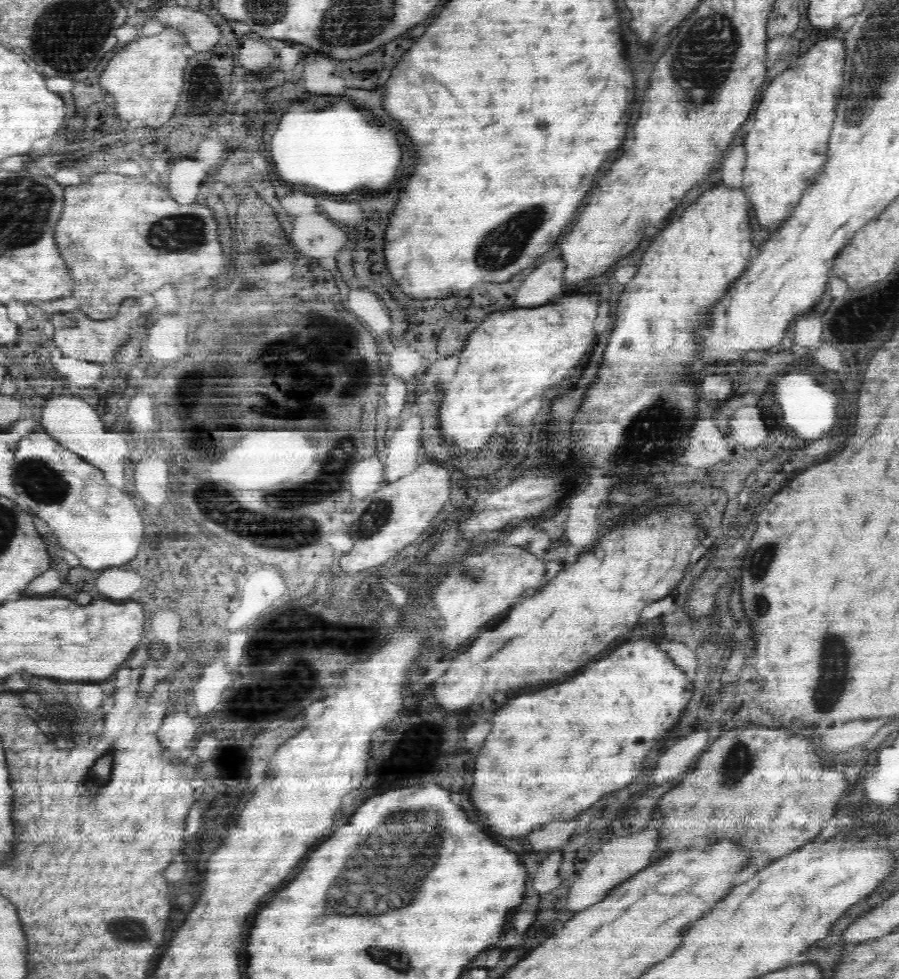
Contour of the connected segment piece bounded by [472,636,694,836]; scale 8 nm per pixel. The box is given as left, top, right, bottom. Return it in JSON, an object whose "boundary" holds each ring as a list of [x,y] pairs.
{"boundary":[[[650,636],[640,638],[636,642],[624,642],[620,644],[614,652],[610,652],[606,658],[588,664],[582,672],[578,672],[572,680],[562,682],[554,688],[546,688],[540,692],[530,692],[530,694],[520,694],[514,700],[508,700],[506,706],[502,706],[494,718],[492,718],[492,732],[486,738],[486,744],[482,748],[482,752],[476,758],[476,768],[474,768],[474,790],[472,790],[472,800],[476,804],[476,808],[480,808],[482,812],[490,812],[488,818],[488,826],[494,832],[500,832],[504,836],[522,836],[528,830],[536,830],[540,824],[550,822],[550,820],[568,820],[574,818],[578,812],[586,810],[588,806],[592,806],[596,800],[600,800],[604,794],[618,790],[626,784],[630,784],[638,772],[642,770],[642,762],[648,754],[648,750],[658,742],[658,738],[662,738],[670,728],[674,728],[686,708],[686,704],[692,698],[692,690],[694,684],[688,678],[685,672],[680,670],[679,664],[668,656],[668,652],[660,648],[661,643],[652,640]]]}

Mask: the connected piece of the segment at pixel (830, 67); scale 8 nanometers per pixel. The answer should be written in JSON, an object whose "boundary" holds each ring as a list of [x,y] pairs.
{"boundary":[[[826,38],[818,40],[798,60],[794,72],[782,72],[780,76],[772,78],[770,86],[763,92],[762,100],[758,102],[752,124],[750,124],[746,136],[745,147],[747,159],[744,167],[744,180],[742,186],[746,187],[750,194],[756,216],[760,224],[772,226],[778,224],[780,218],[788,216],[788,210],[796,206],[800,200],[800,194],[804,186],[812,182],[812,178],[820,172],[820,166],[824,164],[824,152],[828,146],[830,128],[836,118],[836,102],[838,102],[838,86],[842,86],[842,72],[844,72],[844,58],[846,58],[846,46],[840,38]]]}

